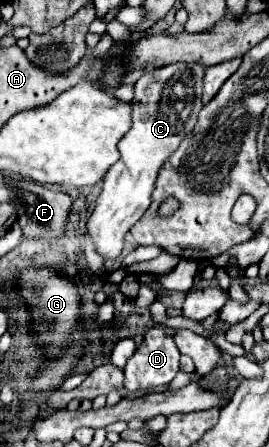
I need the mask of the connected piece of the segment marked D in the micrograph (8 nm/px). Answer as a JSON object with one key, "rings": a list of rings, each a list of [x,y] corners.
{"rings":[[[154,325],[146,331],[140,347],[124,367],[124,387],[128,391],[160,389],[180,371],[178,361],[180,351],[172,335],[168,335],[160,325]]]}

